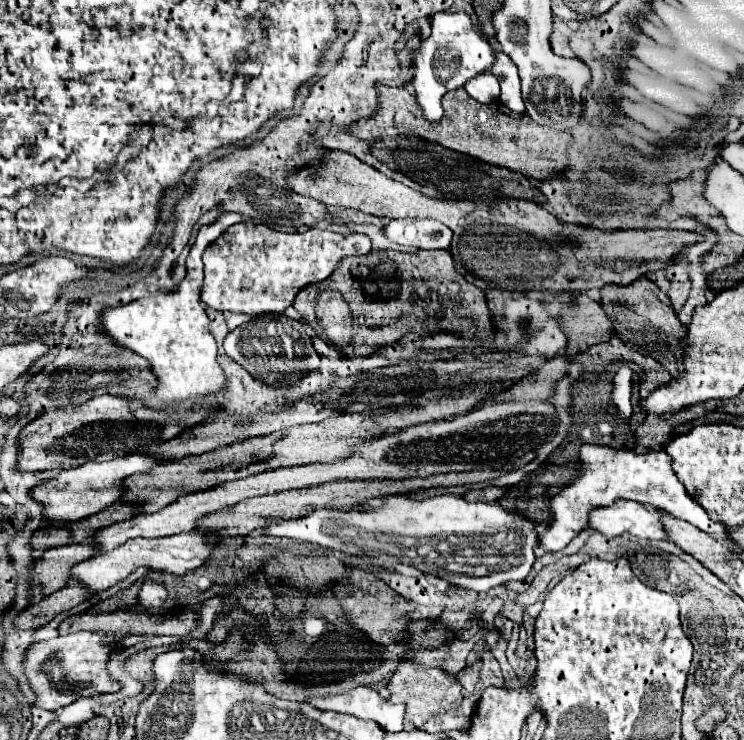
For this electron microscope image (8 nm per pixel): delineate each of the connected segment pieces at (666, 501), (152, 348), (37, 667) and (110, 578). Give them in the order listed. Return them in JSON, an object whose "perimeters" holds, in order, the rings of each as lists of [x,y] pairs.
{"perimeters":[[[[583,443],[579,451],[579,475],[551,499],[553,521],[545,533],[539,533],[539,549],[545,553],[561,551],[581,529],[587,527],[589,507],[611,505],[619,497],[651,505],[655,509],[665,509],[675,517],[693,523],[697,529],[705,533],[727,539],[723,525],[711,521],[709,515],[703,511],[703,507],[699,507],[699,503],[695,503],[687,495],[683,483],[675,477],[675,471],[671,469],[671,457],[665,451],[651,451],[637,455],[627,449],[615,449],[609,445],[589,447],[589,443]]],[[[225,211],[213,223],[199,227],[195,243],[187,255],[187,275],[173,291],[143,297],[119,307],[105,307],[99,313],[99,325],[105,327],[107,335],[111,335],[111,341],[117,347],[129,349],[149,361],[157,379],[155,395],[163,405],[175,405],[185,399],[197,401],[205,395],[225,391],[227,387],[227,377],[217,363],[215,337],[207,329],[209,317],[199,299],[203,289],[201,255],[209,243],[213,243],[229,225],[237,221],[245,221],[245,217],[241,213]]],[[[73,633],[65,637],[55,637],[49,641],[39,641],[29,645],[23,651],[23,673],[37,697],[35,707],[55,711],[59,707],[65,707],[81,697],[91,697],[95,693],[115,691],[117,683],[113,683],[107,677],[105,661],[109,659],[109,653],[115,651],[117,641],[113,635],[103,633]]],[[[189,531],[189,533],[159,537],[159,539],[129,539],[127,543],[123,543],[121,547],[117,547],[109,553],[95,555],[87,561],[73,565],[69,571],[69,581],[87,587],[89,593],[99,593],[99,591],[105,591],[107,587],[115,585],[117,581],[125,579],[139,565],[145,565],[145,567],[157,569],[157,571],[169,571],[175,575],[183,575],[191,569],[197,569],[199,565],[203,565],[209,559],[209,553],[211,553],[211,547],[215,541],[205,541],[203,539],[205,533],[207,531]]]]}

